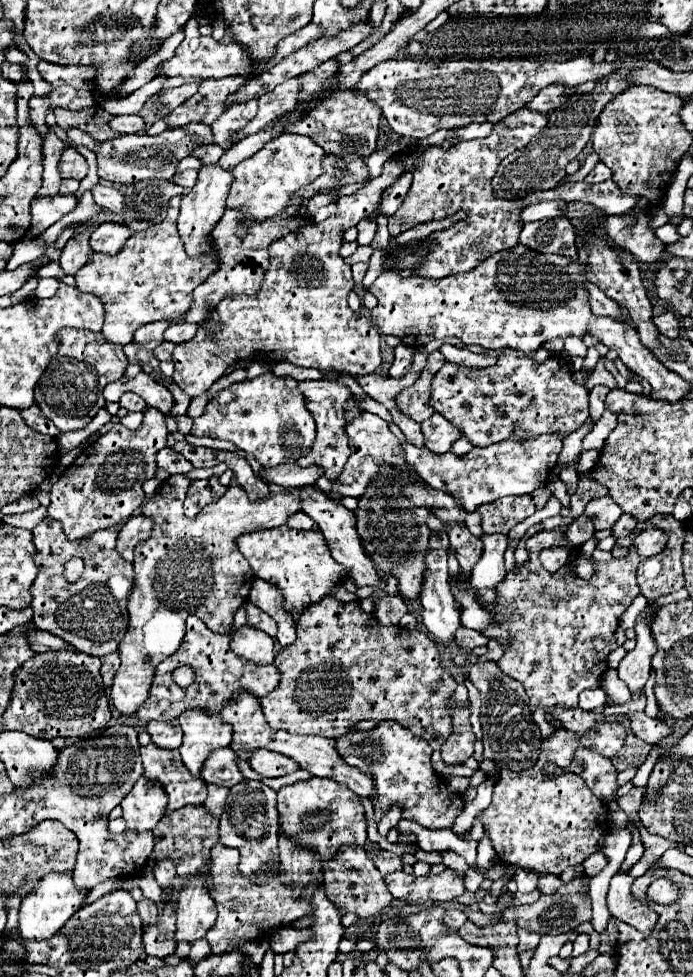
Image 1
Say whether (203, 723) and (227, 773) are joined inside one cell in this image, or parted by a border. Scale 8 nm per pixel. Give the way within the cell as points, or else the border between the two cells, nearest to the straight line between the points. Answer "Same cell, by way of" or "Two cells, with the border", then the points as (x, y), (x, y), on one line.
Two cells, with the border (200, 776), (202, 764), (205, 762), (205, 759), (207, 759), (207, 757), (209, 756), (209, 753), (211, 751), (220, 748), (227, 748), (230, 746)

